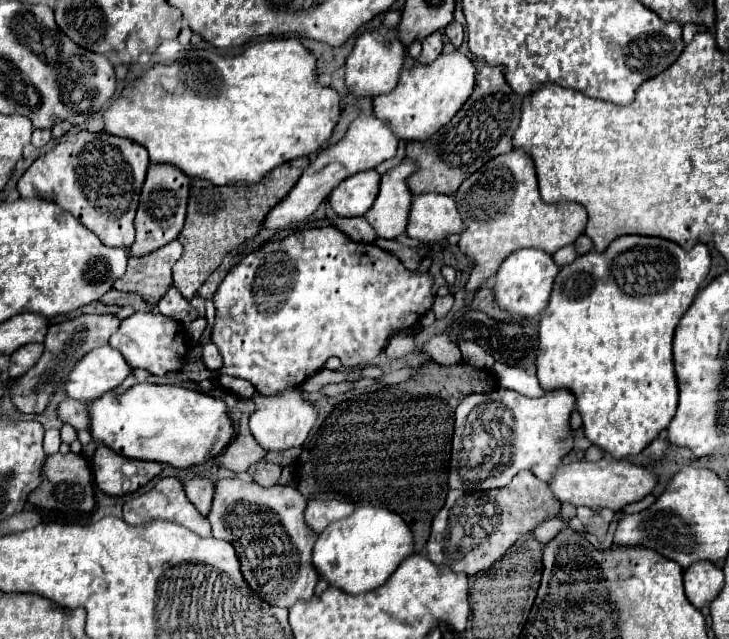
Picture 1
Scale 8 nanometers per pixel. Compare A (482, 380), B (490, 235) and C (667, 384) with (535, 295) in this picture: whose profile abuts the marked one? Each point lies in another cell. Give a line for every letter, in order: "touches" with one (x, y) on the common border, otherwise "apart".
A: apart
B: touches (518, 249)
C: touches (550, 293)

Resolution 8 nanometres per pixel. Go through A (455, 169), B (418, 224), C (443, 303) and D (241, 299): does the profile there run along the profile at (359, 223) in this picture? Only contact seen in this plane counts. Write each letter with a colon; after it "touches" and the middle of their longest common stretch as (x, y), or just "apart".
A: apart
B: apart
C: apart
D: touches (350, 238)

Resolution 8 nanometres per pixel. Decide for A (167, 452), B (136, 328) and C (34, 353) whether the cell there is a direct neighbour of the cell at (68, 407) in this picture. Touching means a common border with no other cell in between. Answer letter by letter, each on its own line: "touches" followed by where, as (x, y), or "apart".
A: touches (88, 415)
B: apart
C: apart

